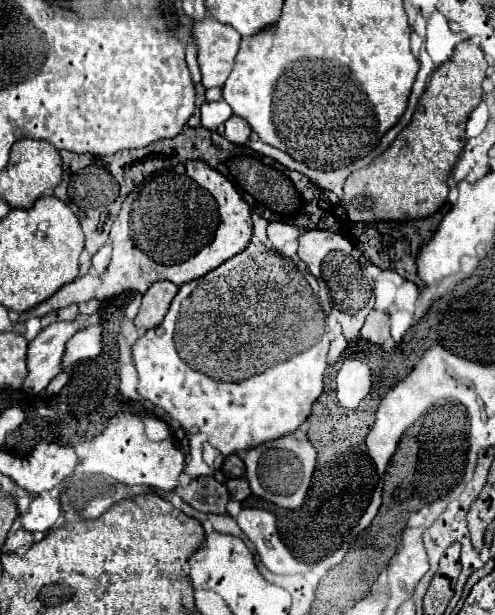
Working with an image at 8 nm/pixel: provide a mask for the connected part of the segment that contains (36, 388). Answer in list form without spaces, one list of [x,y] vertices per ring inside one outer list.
[[[78,314],[70,322],[54,322],[44,328],[30,344],[28,344],[28,378],[24,380],[24,390],[32,390],[32,394],[40,394],[50,380],[62,374],[62,356],[66,352],[66,342],[80,330],[98,324],[98,314]]]

